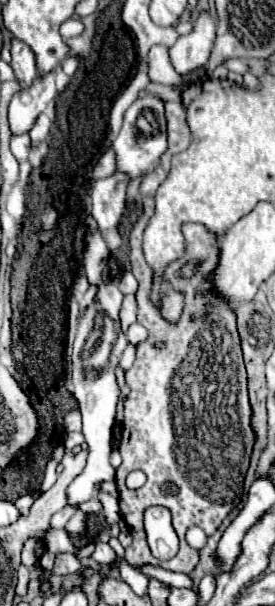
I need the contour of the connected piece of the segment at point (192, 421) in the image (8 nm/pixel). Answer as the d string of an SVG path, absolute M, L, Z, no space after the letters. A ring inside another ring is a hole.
M166 101L164 109L168 151L162 155L160 165L142 177L142 215L130 233L130 263L132 273L138 279L138 323L148 329L150 337L136 347L136 361L132 369L126 371L130 395L124 403L124 425L118 447L122 465L116 469L116 485L120 489L120 511L132 533L132 543L124 551L150 553L142 515L152 505L164 505L172 511L172 527L180 539L180 551L174 559L166 561L166 569L188 573L198 563L198 551L186 543L186 529L198 525L206 531L206 535L212 535L224 517L240 503L240 473L244 483L254 445L254 431L250 427L252 411L248 403L248 379L236 331L236 317L228 303L212 297L214 293L208 287L210 283L206 283L206 277L216 269L218 263L216 235L212 235L204 225L186 223L182 227L186 239L184 257L164 269L164 277L170 277L186 261L202 263L196 277L190 281L178 285L178 281L172 277L172 285L182 291L186 299L180 321L164 321L148 297L154 273L142 253L142 231L154 213L154 193L168 177L172 155L188 149L190 145L190 129L186 125L184 105L180 101ZM154 341L164 341L166 347L156 349L152 345ZM136 469L146 473L146 483L140 489L130 491L126 487L126 475Z

